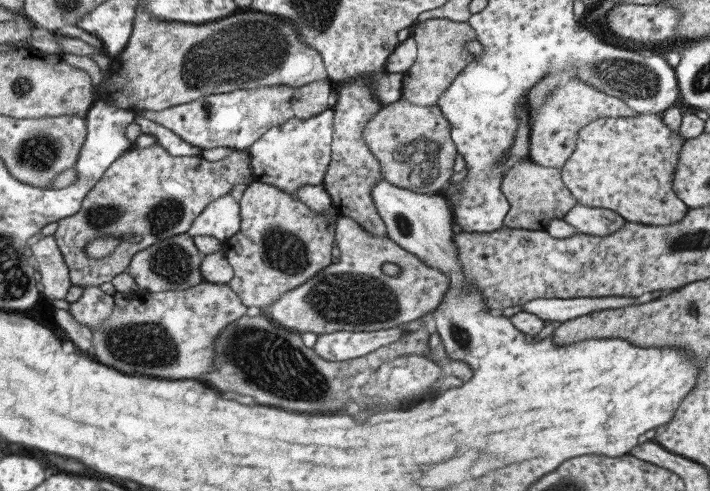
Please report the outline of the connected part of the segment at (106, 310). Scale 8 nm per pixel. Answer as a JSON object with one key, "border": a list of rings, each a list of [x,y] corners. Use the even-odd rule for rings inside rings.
{"border":[[[87,286],[76,302],[69,303],[66,311],[75,322],[91,330],[111,314],[113,304],[112,296],[104,294],[97,286]]]}

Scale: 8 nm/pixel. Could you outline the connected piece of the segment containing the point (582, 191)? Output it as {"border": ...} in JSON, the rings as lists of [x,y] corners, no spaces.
{"border":[[[656,114],[598,118],[578,130],[575,148],[561,166],[560,177],[578,204],[612,210],[632,223],[672,225],[688,211],[672,191],[678,150],[684,140]]]}

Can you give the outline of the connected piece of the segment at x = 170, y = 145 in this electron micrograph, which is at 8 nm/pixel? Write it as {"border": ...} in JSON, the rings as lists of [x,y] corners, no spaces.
{"border":[[[136,113],[134,121],[140,126],[143,134],[150,134],[156,138],[156,144],[164,148],[171,156],[199,156],[200,148],[187,144],[180,136],[168,128],[148,121],[143,113]]]}

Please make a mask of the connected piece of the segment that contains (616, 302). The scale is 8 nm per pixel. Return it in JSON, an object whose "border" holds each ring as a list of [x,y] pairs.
{"border":[[[609,296],[607,298],[537,298],[521,305],[521,311],[530,312],[545,320],[556,320],[560,323],[566,320],[615,308],[623,308],[639,304],[636,297]]]}

